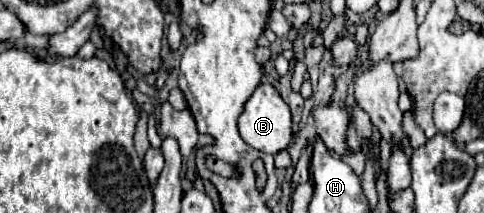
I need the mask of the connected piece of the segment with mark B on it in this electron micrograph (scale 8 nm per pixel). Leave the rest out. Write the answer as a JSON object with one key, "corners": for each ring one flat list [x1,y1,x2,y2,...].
{"corners":[[260,83,252,97,246,101,242,115,238,117,238,131,240,137,254,149,264,151,264,153,278,153,288,147,290,137,292,137,292,127,290,127,290,109,278,95,278,91,270,83]]}

